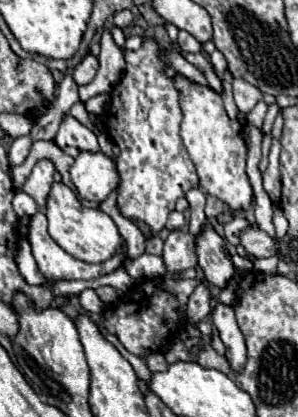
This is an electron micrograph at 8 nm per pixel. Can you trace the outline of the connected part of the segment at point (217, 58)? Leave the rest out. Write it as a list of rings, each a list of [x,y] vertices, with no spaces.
[[[214,50],[214,52],[210,54],[210,62],[212,62],[212,66],[214,66],[214,72],[220,76],[220,80],[224,80],[224,78],[226,78],[226,72],[228,72],[228,62],[226,62],[224,54],[218,52],[218,50]]]

